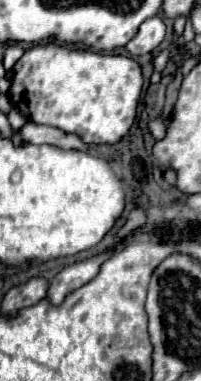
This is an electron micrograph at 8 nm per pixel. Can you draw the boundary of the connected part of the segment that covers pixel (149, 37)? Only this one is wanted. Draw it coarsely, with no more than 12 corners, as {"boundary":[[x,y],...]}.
{"boundary":[[160,16],[126,44],[132,56],[152,52],[166,36]]}

